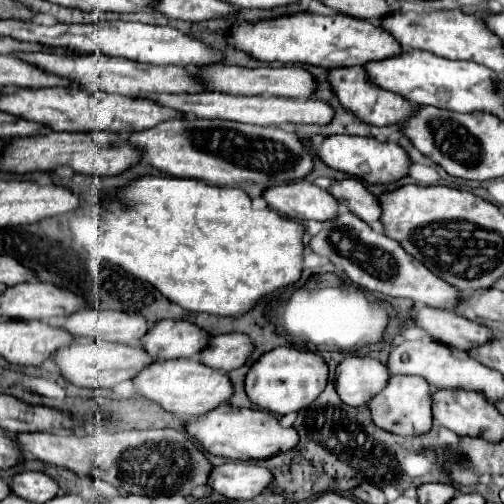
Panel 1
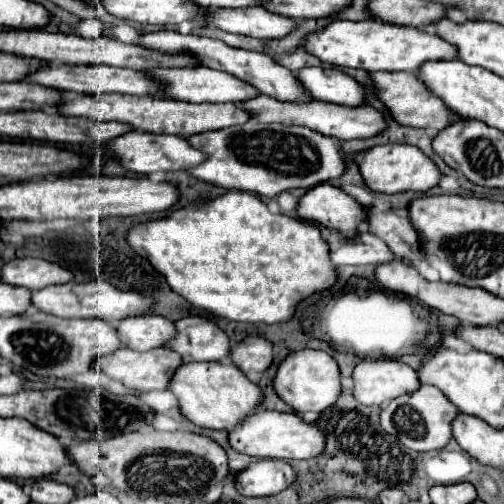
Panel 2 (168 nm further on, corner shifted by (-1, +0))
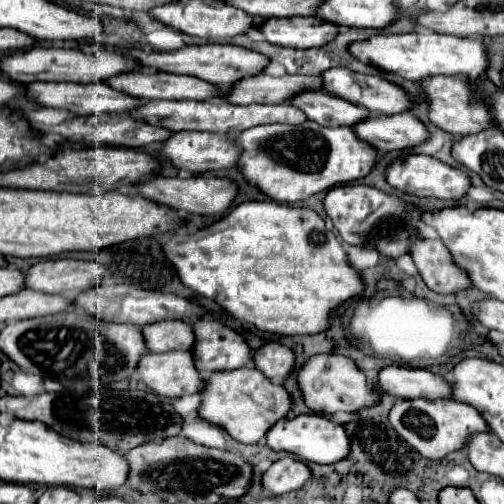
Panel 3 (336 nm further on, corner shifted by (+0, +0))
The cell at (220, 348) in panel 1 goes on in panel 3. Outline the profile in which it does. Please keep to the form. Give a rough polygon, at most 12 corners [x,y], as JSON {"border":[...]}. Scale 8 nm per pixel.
{"border":[[279,342],[255,352],[253,362],[267,378],[283,382],[295,354]]}

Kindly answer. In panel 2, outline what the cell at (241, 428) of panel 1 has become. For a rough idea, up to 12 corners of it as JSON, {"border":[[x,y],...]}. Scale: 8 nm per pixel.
{"border":[[258,410],[228,430],[232,450],[304,460],[324,434],[294,412]]}

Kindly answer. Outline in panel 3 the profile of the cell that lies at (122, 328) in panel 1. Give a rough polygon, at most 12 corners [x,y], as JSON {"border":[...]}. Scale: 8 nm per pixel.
{"border":[[161,320],[141,328],[149,352],[191,350],[193,326]]}

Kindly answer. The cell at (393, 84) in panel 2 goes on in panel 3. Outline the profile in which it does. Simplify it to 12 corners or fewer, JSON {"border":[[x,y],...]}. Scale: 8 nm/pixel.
{"border":[[459,76],[421,80],[429,118],[455,136],[495,126]]}

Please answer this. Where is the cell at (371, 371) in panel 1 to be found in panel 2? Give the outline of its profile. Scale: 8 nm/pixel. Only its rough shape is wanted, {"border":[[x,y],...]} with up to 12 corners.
{"border":[[362,360],[352,396],[382,406],[420,386],[398,360]]}

